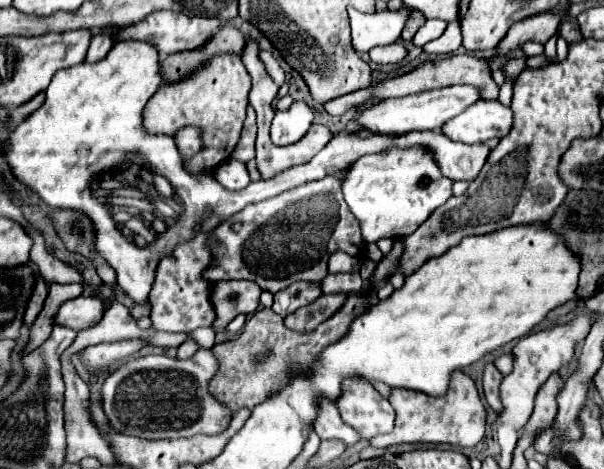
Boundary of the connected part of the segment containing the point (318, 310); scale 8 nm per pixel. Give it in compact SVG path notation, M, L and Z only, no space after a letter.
M323 294L315 302L297 308L283 322L291 330L313 330L317 328L317 324L329 320L343 306L345 298L347 294Z

